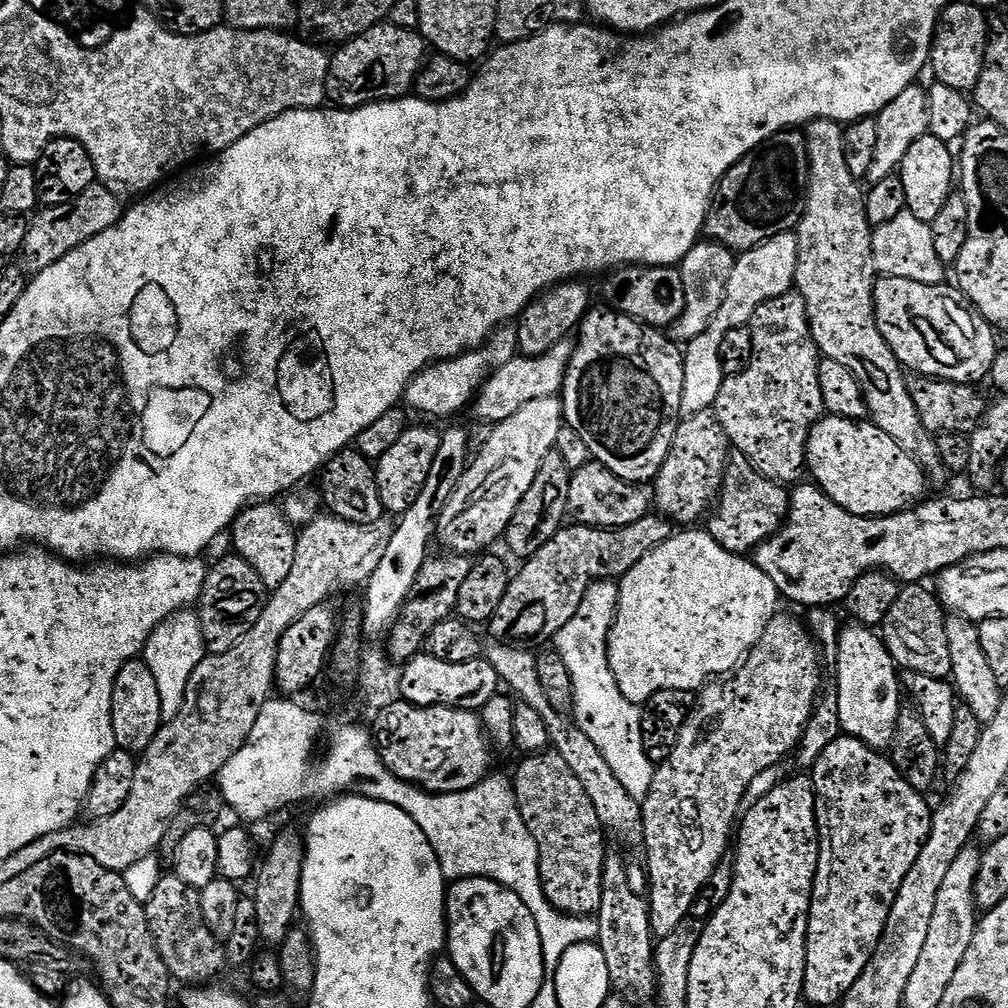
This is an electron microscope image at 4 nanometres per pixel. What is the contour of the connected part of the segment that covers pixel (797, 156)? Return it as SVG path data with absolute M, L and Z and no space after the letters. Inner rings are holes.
M804 146L771 148L767 149L769 152L765 156L741 160L724 175L718 189L718 203L708 217L707 235L733 248L736 254L754 250L778 234L793 231L804 219L810 179L808 149ZM776 171L785 172L788 176L775 180L772 175Z

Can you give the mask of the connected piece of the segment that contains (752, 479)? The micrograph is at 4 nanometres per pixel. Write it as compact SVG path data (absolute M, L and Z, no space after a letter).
M743 463L740 464L729 464L718 511L707 521L706 530L726 550L737 554L752 554L783 529L790 511L790 492L779 482L769 486L767 478L755 470L749 471L749 476L740 476L745 468Z

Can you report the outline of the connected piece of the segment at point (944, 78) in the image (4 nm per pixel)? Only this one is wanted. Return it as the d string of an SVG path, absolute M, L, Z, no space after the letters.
M949 3L940 22L936 25L936 39L932 42L932 59L930 68L936 71L935 79L954 90L968 94L979 84L990 47L988 20L985 9L976 7L975 3Z

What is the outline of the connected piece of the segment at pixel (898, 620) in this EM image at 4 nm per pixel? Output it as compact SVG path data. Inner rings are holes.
M912 582L901 587L894 606L890 606L884 619L882 639L888 647L888 653L901 669L937 678L948 678L952 676L952 662L945 609L941 601L935 595L932 597L924 586L923 583Z

